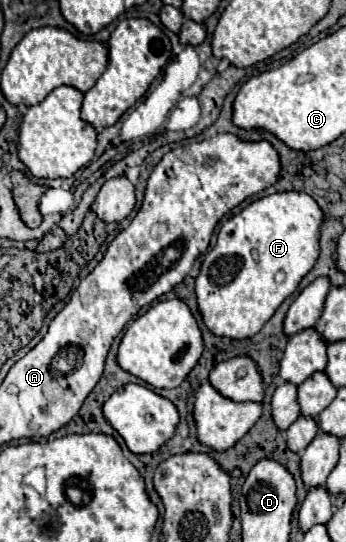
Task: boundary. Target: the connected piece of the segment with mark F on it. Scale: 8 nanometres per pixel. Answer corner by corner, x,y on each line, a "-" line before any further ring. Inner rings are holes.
276,192
228,218
196,278
196,302
214,336
244,340
260,332
276,308
298,288
318,258
322,210
304,192

